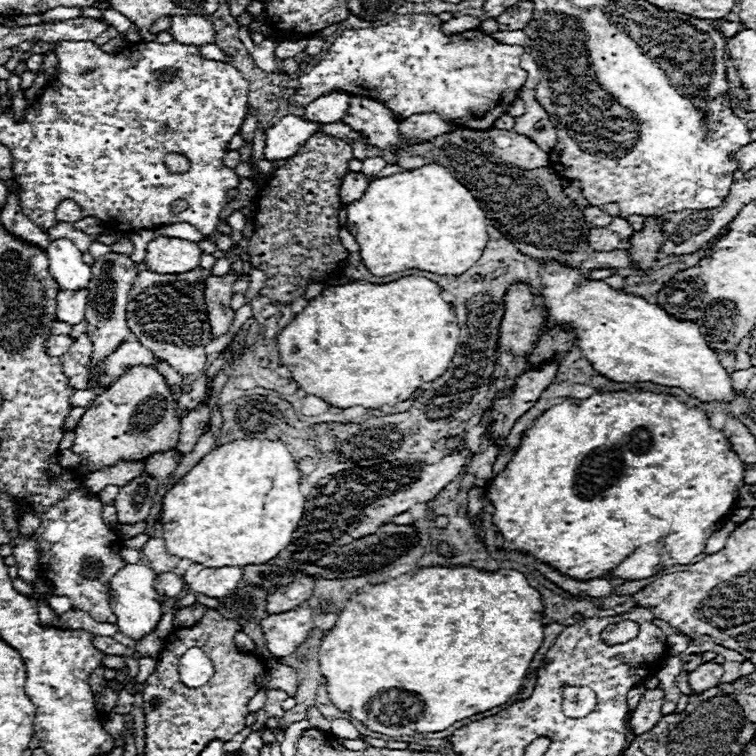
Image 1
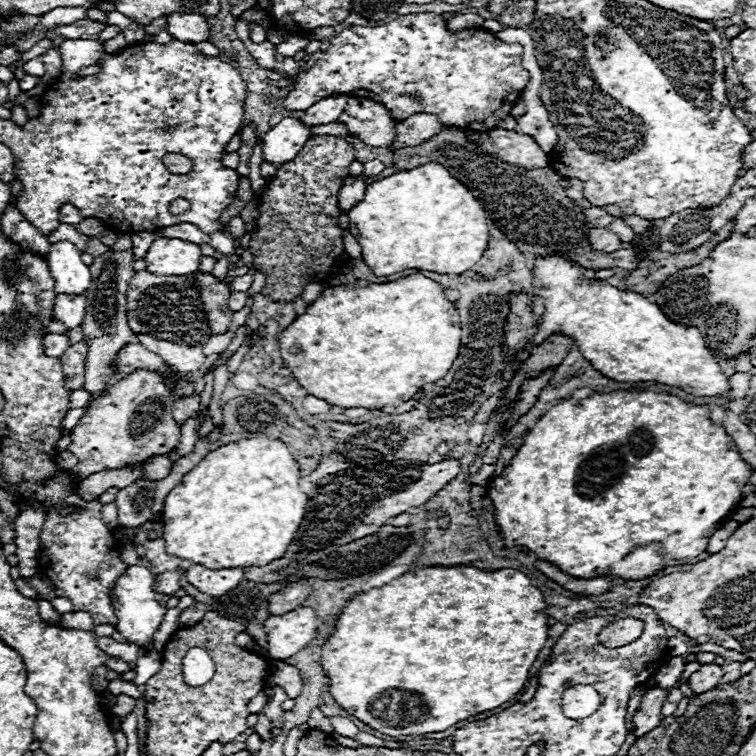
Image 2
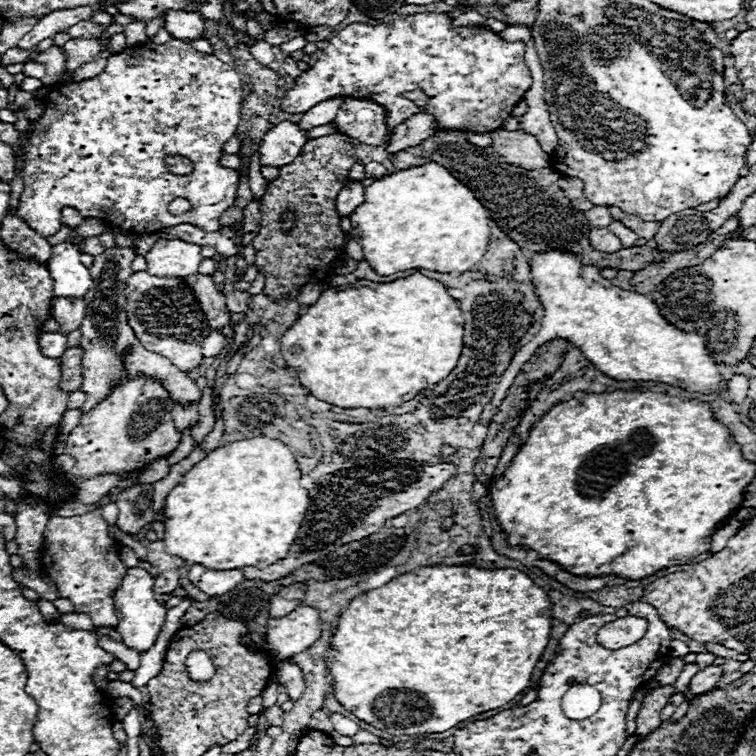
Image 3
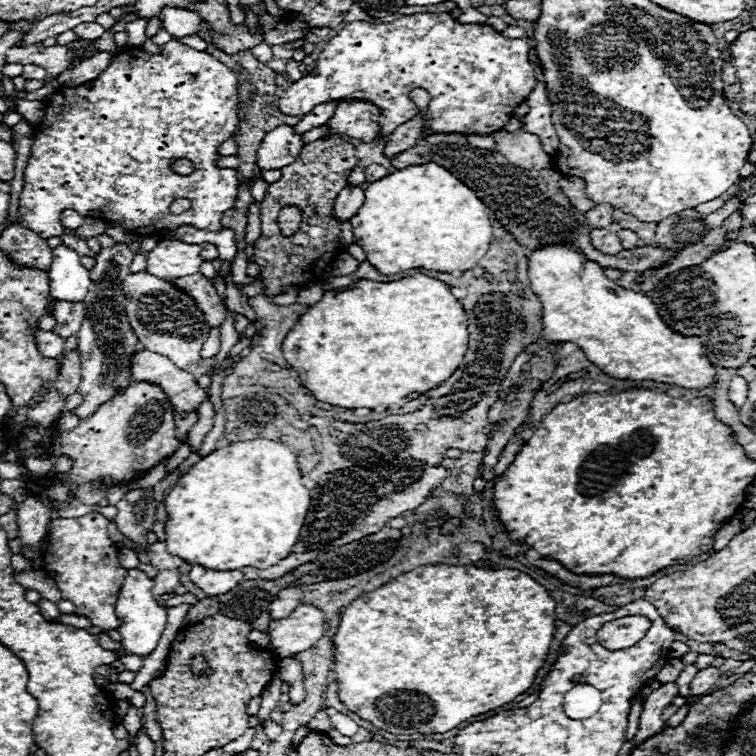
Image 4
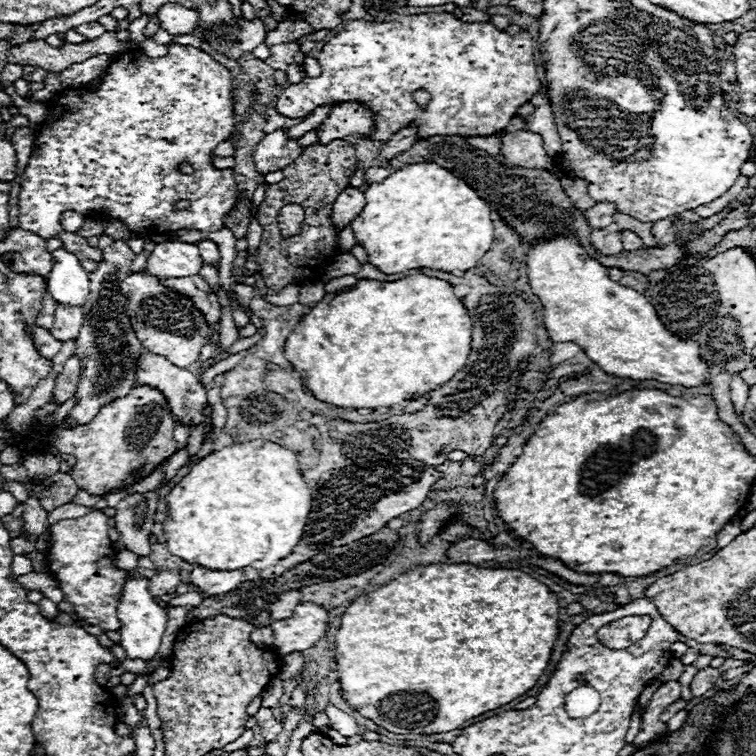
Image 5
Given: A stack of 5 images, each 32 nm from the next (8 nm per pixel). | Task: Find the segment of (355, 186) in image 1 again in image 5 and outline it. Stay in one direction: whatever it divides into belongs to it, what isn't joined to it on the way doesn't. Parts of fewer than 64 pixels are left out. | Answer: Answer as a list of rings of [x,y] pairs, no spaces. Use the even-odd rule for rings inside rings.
[[[348,186],[346,190],[340,192],[340,196],[336,198],[334,206],[332,206],[332,222],[342,228],[346,224],[350,224],[362,210],[364,202],[364,192],[360,188],[352,188]]]

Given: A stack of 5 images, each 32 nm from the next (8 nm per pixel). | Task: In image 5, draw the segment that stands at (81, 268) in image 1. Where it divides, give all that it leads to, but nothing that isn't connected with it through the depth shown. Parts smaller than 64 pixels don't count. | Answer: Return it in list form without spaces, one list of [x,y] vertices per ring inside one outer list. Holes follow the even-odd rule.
[[[66,248],[52,252],[52,270],[48,278],[48,292],[56,302],[82,306],[88,296],[90,278],[88,272],[80,266],[80,260]]]

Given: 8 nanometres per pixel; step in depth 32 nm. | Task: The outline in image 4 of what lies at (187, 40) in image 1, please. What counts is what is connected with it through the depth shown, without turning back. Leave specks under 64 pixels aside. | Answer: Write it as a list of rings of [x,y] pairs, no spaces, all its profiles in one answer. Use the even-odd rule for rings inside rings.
[[[164,8],[160,20],[162,20],[162,28],[166,28],[166,32],[170,32],[174,38],[196,36],[202,24],[198,12],[184,8]]]

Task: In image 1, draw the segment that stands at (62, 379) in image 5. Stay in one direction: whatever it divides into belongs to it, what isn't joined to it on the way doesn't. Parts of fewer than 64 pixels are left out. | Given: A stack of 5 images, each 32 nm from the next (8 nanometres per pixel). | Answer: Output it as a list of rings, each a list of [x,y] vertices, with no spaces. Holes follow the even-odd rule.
[[[84,332],[70,346],[70,350],[62,356],[64,372],[66,372],[66,376],[70,376],[70,386],[76,388],[76,390],[86,390],[88,388],[90,354],[92,354],[92,342],[90,342],[88,332]]]

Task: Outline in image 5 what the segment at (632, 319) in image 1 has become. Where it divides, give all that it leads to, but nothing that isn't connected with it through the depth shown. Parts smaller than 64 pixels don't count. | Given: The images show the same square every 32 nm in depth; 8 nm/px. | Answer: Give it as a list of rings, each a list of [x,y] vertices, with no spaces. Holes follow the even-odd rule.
[[[560,236],[550,242],[538,242],[526,254],[526,272],[532,292],[544,304],[544,328],[552,342],[576,342],[590,360],[600,364],[600,368],[616,378],[630,380],[658,380],[666,384],[678,384],[684,388],[694,388],[708,384],[706,374],[710,366],[700,358],[700,344],[696,340],[682,340],[666,330],[660,322],[656,308],[648,302],[644,294],[632,288],[612,282],[606,274],[608,268],[598,260],[588,258],[586,250],[572,236]]]

